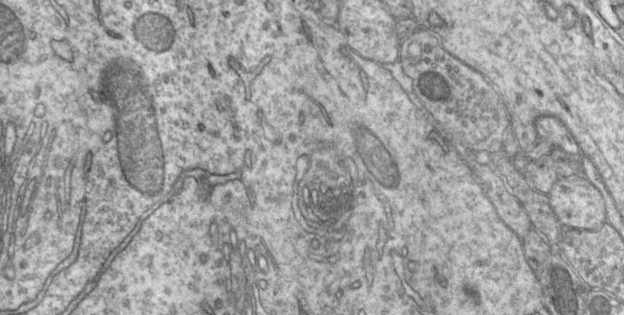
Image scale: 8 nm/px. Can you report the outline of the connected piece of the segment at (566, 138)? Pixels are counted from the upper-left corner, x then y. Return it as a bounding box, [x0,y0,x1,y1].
[535,115,582,156]

